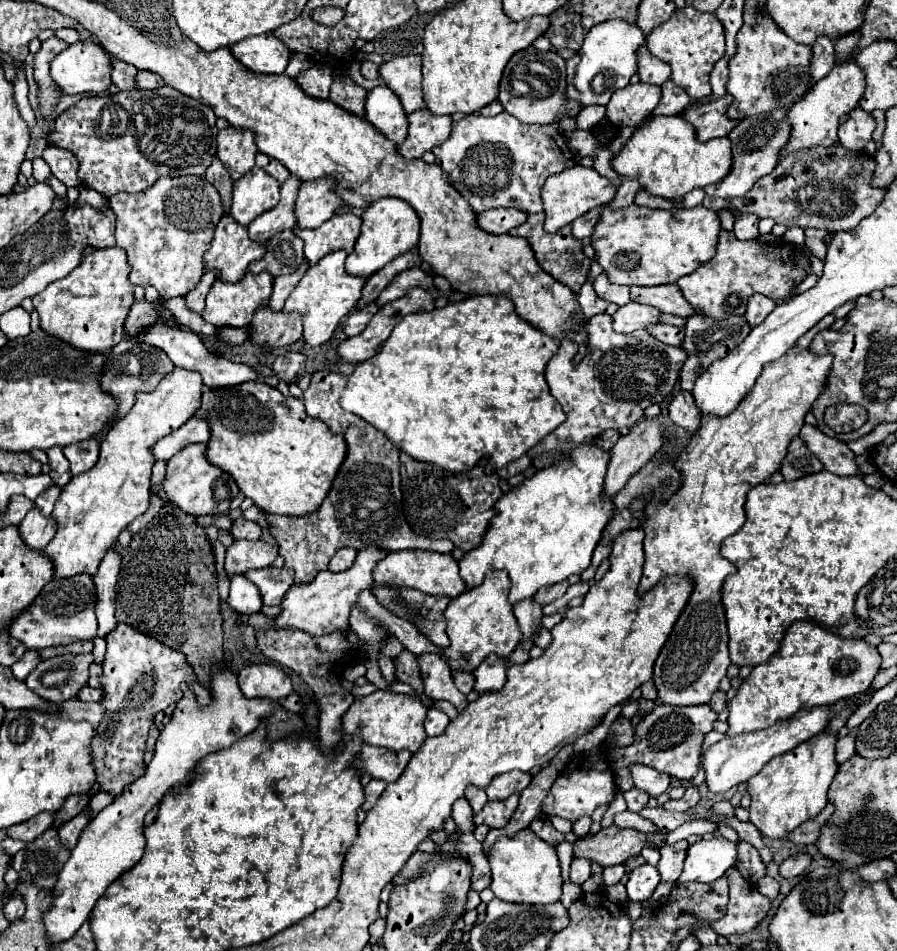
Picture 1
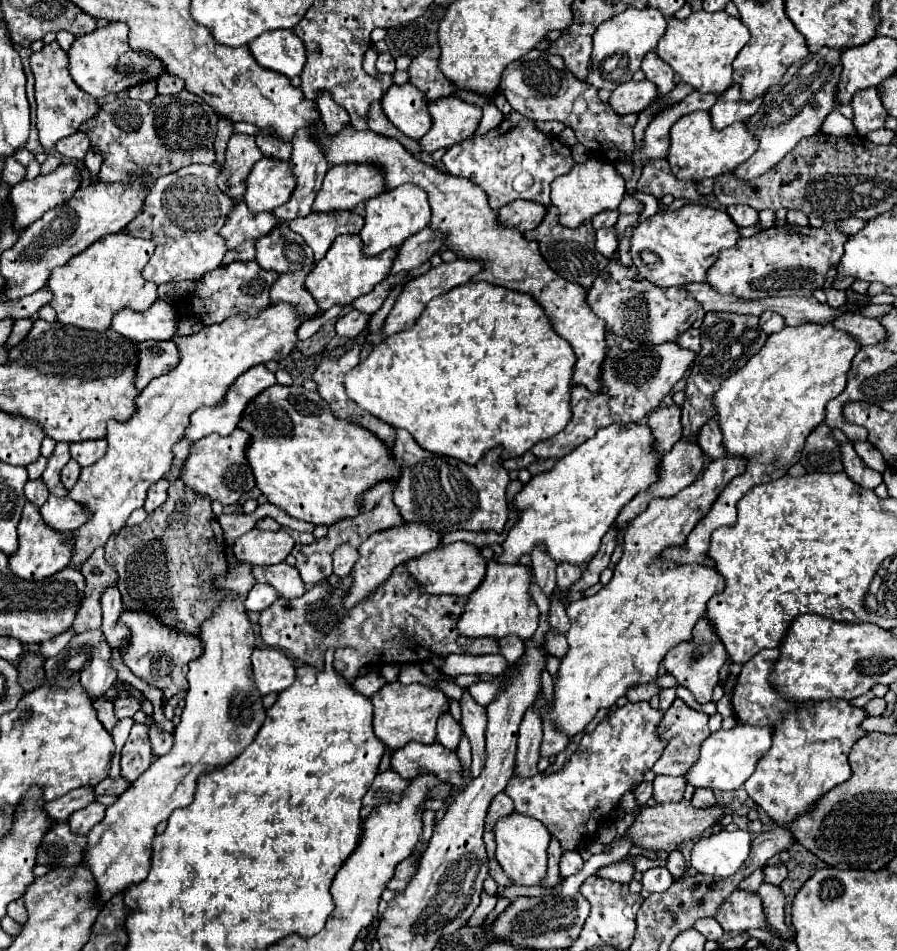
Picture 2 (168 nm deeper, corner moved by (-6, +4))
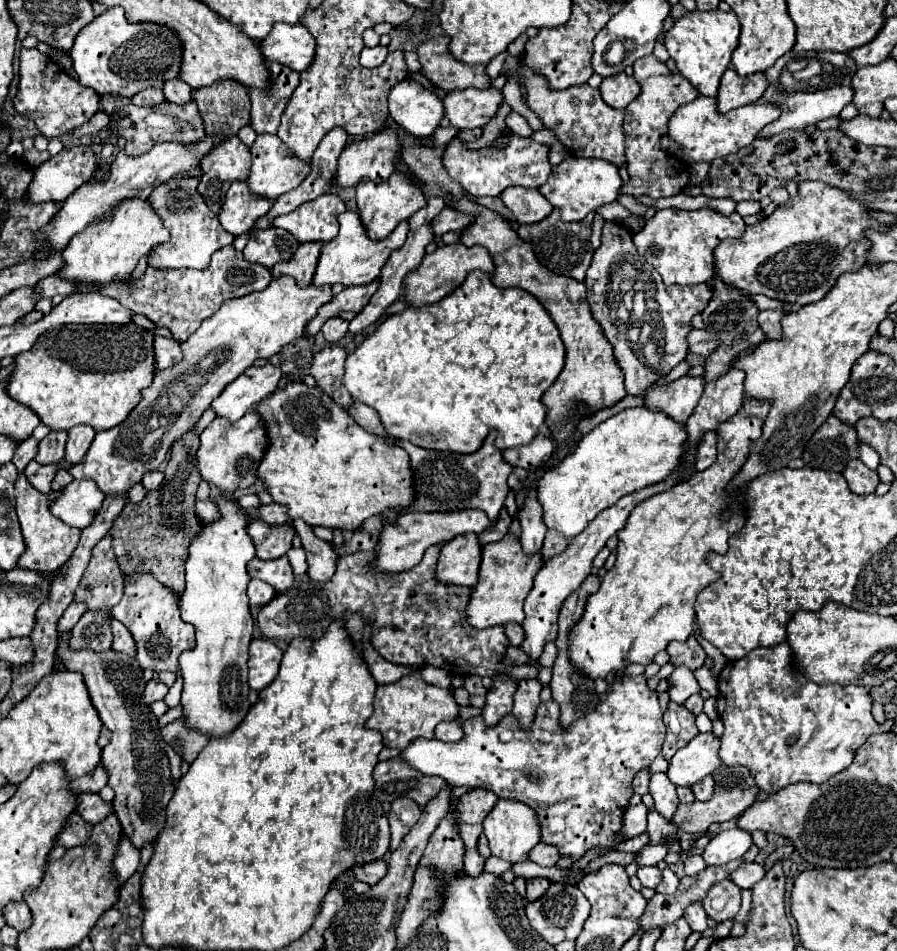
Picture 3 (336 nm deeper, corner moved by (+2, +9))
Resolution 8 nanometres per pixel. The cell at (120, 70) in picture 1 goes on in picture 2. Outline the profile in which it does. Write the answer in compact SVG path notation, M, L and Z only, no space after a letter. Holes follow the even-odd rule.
M142 81L140 85L134 85L128 89L128 95L134 99L142 99L142 101L152 101L156 97L156 83L152 81Z

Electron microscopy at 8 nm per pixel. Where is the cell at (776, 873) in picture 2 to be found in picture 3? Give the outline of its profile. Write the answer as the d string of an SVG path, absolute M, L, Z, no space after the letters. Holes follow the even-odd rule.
M742 862L740 868L736 868L728 878L730 878L736 886L740 886L740 888L752 888L758 880L762 880L764 874L766 874L766 872L764 872L764 866L760 866L760 864L756 864L756 862L752 862L752 864Z

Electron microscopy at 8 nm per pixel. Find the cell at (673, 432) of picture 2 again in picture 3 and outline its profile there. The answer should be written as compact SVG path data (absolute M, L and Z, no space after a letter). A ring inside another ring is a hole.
M682 376L664 386L650 386L644 402L650 408L666 412L672 420L686 422L704 392L704 376Z

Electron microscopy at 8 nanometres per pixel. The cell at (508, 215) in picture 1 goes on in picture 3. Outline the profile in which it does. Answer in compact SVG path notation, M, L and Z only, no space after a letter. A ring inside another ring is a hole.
M510 186L510 188L506 188L506 192L502 192L500 198L514 212L514 216L520 224L540 222L554 208L536 188Z

